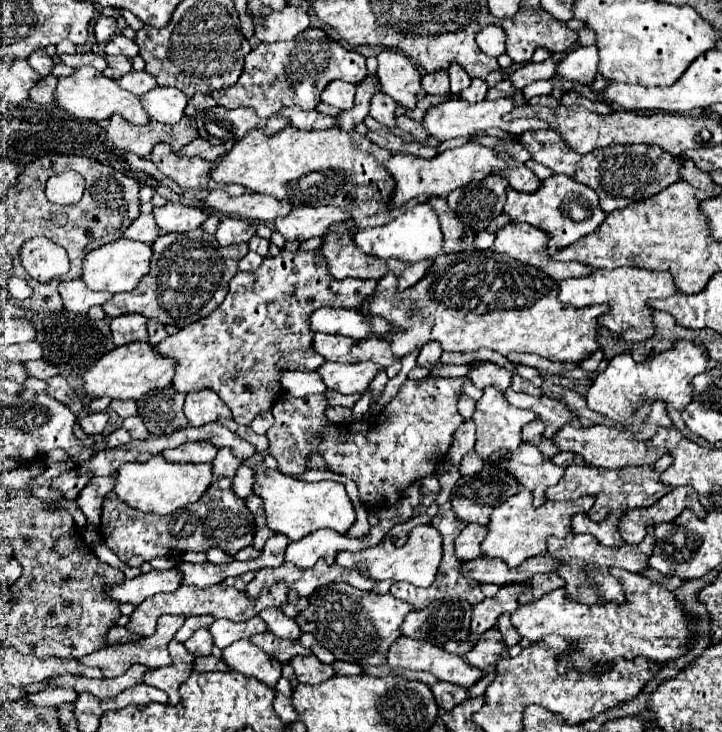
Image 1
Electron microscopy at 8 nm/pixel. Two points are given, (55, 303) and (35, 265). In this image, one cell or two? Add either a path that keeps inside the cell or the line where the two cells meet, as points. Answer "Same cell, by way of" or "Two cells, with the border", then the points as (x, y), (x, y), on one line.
Two cells, with the border (18, 261), (32, 278), (40, 282), (46, 283), (57, 279)

